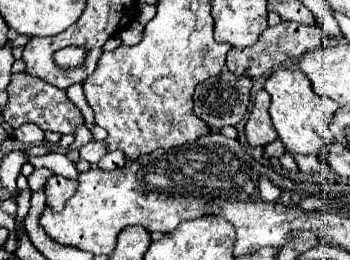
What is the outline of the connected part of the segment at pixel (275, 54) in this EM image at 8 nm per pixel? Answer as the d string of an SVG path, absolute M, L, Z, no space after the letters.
M280 21L278 25L268 27L260 35L258 43L250 45L250 47L234 47L228 53L226 67L238 75L246 75L250 79L256 79L256 77L262 77L264 73L268 73L270 69L280 67L290 57L298 57L306 51L318 49L322 45L322 41L324 41L324 31L320 25L300 25L294 21Z

